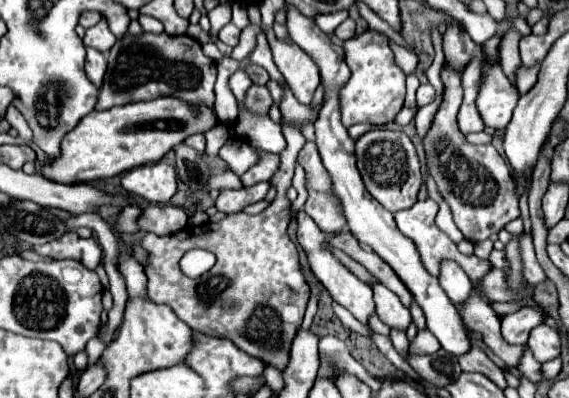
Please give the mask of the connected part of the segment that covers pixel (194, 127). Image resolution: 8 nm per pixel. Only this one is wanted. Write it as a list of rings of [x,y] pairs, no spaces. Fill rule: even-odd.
[[[169,96],[149,102],[115,106],[107,112],[91,112],[71,132],[65,134],[59,156],[41,166],[41,174],[47,180],[59,184],[79,184],[113,178],[137,166],[159,162],[175,144],[183,142],[191,134],[213,128],[215,124],[217,116],[211,108],[193,106]]]

